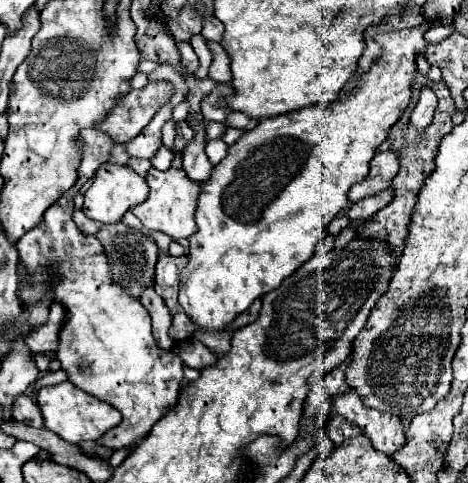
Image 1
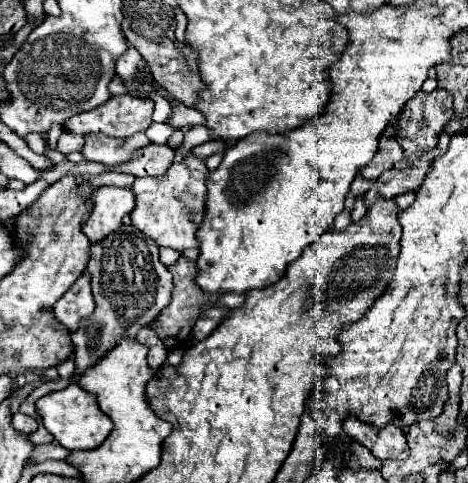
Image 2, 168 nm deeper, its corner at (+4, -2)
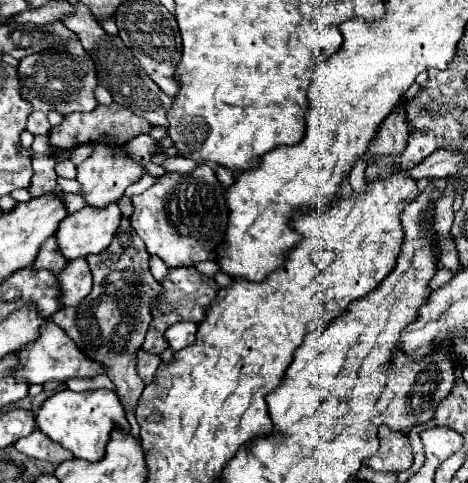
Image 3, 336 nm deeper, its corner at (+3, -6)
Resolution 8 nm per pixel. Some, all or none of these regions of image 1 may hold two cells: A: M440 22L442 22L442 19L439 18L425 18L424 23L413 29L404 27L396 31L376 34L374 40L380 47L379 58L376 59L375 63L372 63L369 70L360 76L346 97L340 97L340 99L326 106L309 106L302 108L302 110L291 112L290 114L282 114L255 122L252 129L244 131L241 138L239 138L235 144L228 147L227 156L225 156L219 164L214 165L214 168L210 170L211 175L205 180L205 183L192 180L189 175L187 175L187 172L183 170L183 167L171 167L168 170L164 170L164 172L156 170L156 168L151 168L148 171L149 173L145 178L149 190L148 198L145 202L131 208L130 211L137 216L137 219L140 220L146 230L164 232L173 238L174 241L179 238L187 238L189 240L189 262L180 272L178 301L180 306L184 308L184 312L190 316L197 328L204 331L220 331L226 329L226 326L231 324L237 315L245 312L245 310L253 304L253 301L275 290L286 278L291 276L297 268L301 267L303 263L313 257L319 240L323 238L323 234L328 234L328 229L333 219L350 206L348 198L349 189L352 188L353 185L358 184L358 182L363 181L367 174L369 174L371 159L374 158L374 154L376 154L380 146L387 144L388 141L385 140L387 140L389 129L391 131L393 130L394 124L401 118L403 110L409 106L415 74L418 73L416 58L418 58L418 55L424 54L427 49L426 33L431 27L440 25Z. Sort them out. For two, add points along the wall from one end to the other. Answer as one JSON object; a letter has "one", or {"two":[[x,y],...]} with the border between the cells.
{"A":{"two":[[202,183],[198,192],[193,217],[197,229],[188,239]]}}

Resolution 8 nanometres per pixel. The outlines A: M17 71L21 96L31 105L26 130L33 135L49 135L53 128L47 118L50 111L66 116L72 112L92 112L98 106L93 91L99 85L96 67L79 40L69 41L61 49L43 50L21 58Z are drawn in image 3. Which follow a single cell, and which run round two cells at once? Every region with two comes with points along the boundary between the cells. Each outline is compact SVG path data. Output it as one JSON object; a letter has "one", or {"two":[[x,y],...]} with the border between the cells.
{"A":"one"}

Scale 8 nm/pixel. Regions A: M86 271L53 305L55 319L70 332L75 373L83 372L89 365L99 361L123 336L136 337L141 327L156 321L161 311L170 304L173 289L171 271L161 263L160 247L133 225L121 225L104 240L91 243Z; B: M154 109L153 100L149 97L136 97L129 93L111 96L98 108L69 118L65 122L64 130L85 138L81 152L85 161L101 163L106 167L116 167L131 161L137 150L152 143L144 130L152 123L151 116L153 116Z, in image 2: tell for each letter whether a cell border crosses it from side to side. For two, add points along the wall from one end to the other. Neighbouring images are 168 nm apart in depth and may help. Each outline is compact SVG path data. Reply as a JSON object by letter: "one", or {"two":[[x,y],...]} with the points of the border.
{"A":{"two":[[87,271],[95,307],[70,334]]},"B":{"two":[[143,131],[137,131],[124,138],[100,133],[88,133],[84,137]]}}

